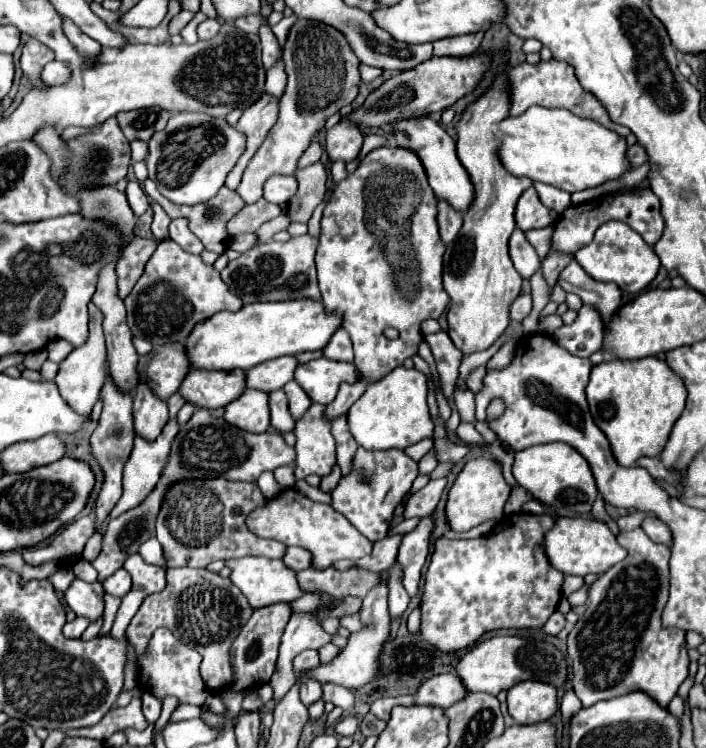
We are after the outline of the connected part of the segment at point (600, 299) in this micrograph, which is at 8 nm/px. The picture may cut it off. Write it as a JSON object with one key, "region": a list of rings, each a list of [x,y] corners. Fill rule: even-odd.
{"region":[[[572,259],[572,263],[560,273],[558,283],[564,291],[576,293],[584,305],[594,305],[600,311],[604,323],[608,323],[610,315],[614,315],[622,303],[622,293],[616,283],[594,281],[584,269],[578,267],[576,259]]]}

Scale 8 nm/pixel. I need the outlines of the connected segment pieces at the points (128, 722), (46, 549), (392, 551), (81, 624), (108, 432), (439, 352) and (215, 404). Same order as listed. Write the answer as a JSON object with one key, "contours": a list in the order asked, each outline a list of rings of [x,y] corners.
{"contours":[[[[132,699],[130,705],[126,705],[126,707],[112,709],[108,713],[108,717],[112,717],[114,727],[134,727],[138,731],[144,731],[148,727],[148,721],[142,715],[142,703],[140,703],[140,699]]],[[[78,515],[64,529],[60,529],[60,533],[48,545],[24,549],[22,555],[32,565],[40,565],[40,563],[46,563],[46,561],[62,561],[64,555],[82,553],[86,539],[94,531],[96,531],[94,519],[90,519],[88,515]]],[[[398,535],[398,537],[386,537],[386,539],[376,541],[372,555],[366,555],[364,559],[356,561],[356,565],[368,567],[370,571],[376,571],[376,573],[386,571],[396,561],[400,541],[402,541],[402,535]]],[[[76,617],[74,621],[70,621],[70,623],[64,625],[64,631],[62,631],[62,633],[64,633],[66,637],[80,637],[80,635],[86,631],[88,623],[90,623],[90,619],[86,619],[86,617]]],[[[104,365],[104,371],[106,371],[106,381],[102,385],[102,391],[100,391],[102,405],[104,405],[102,407],[102,417],[98,421],[96,431],[90,437],[92,455],[94,455],[94,459],[98,461],[102,473],[104,473],[104,483],[102,483],[100,493],[98,493],[98,499],[96,499],[96,519],[98,519],[98,523],[102,523],[108,517],[108,511],[116,505],[116,501],[122,495],[122,467],[124,467],[124,463],[126,463],[126,459],[132,451],[132,441],[136,437],[134,427],[132,427],[132,395],[124,393],[112,381],[112,377],[108,373],[108,365]]],[[[438,331],[434,335],[426,335],[424,339],[430,345],[434,361],[436,361],[442,393],[448,401],[452,401],[454,399],[454,385],[456,385],[456,379],[458,379],[460,351],[454,347],[452,339],[444,331]]],[[[190,371],[178,395],[196,409],[218,409],[234,401],[244,389],[244,371]]]]}

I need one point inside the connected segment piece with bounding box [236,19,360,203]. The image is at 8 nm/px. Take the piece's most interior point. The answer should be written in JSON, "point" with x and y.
{"point":[323,76]}

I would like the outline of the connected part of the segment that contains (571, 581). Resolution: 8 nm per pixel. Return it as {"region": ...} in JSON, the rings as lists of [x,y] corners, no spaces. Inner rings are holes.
{"region":[[[564,577],[564,583],[562,583],[562,597],[568,597],[570,593],[582,589],[584,581],[582,577]]]}

